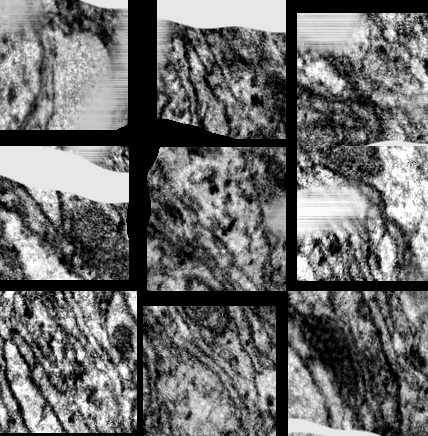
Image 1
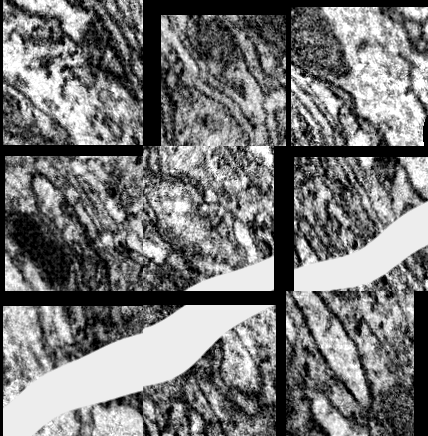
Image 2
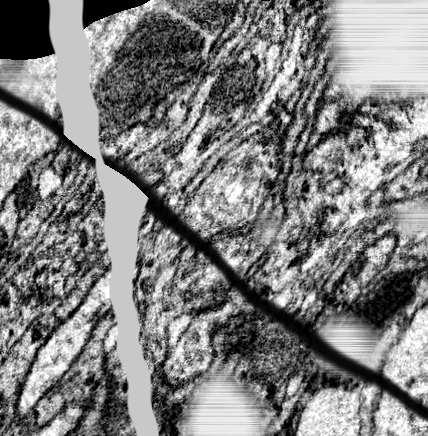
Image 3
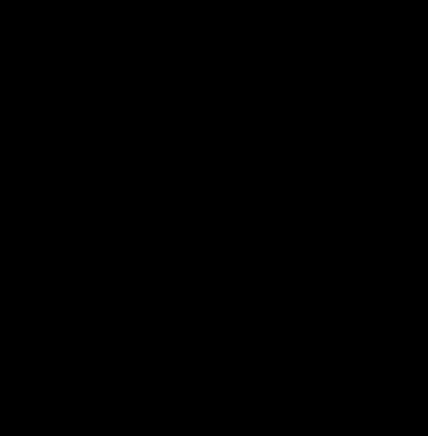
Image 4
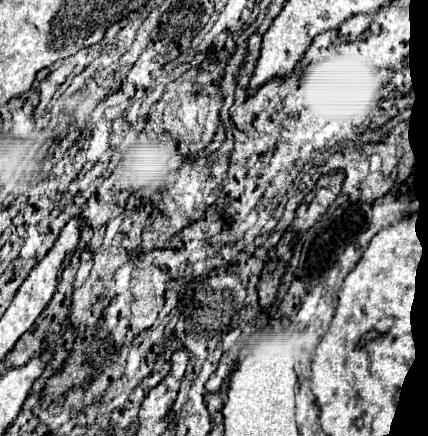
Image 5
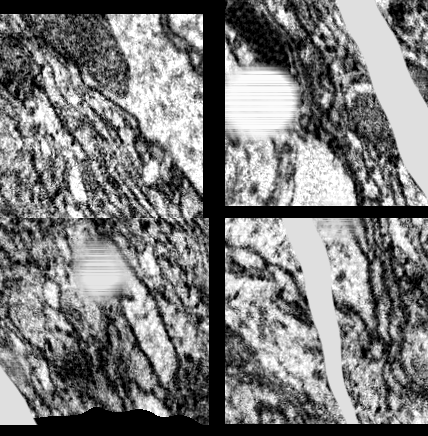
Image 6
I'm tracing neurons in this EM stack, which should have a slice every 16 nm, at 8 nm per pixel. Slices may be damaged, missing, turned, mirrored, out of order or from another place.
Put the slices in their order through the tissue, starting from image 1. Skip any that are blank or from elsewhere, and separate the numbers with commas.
1, 2, 3, 5, 6

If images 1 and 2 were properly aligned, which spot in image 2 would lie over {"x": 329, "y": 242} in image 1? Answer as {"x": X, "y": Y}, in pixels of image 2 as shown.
{"x": 301, "y": 127}

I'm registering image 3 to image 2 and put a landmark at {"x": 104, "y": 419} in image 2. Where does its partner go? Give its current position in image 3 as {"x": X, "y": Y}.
{"x": 350, "y": 404}

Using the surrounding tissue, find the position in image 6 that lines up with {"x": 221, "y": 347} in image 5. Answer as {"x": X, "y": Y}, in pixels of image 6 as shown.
{"x": 362, "y": 152}

